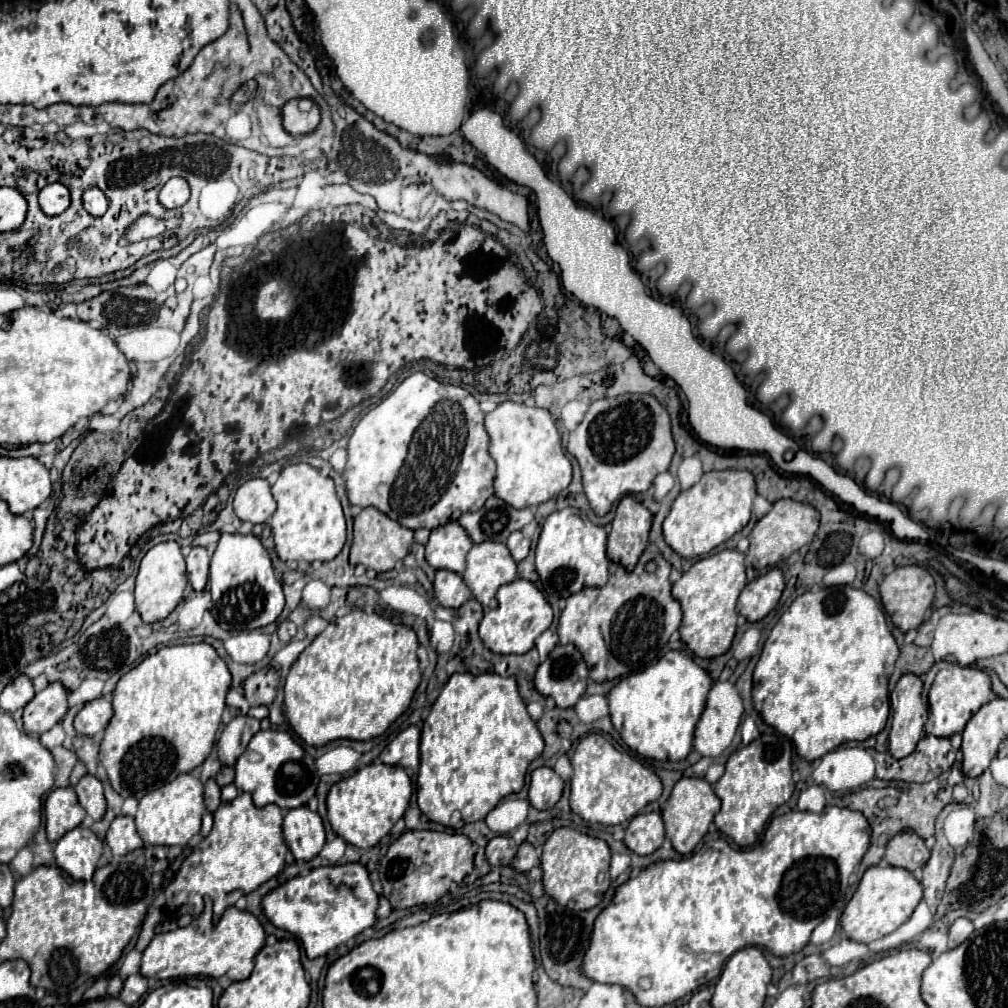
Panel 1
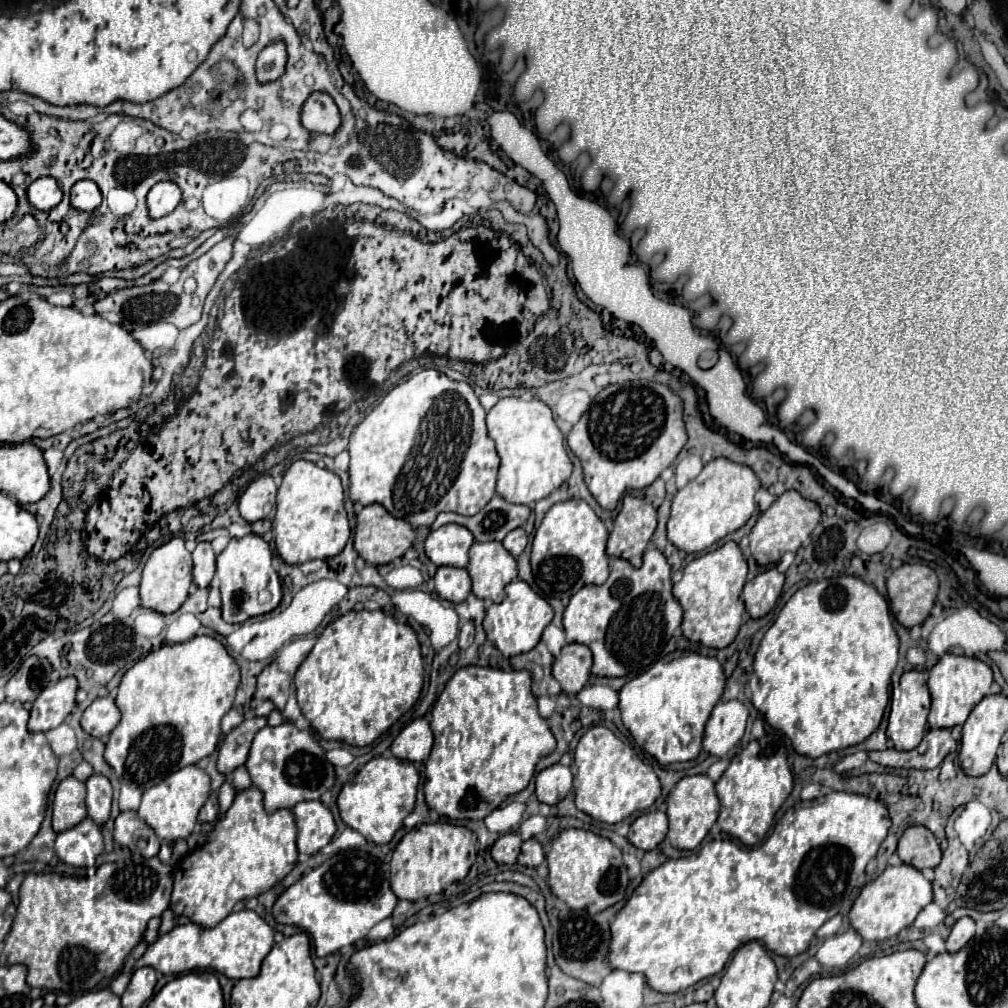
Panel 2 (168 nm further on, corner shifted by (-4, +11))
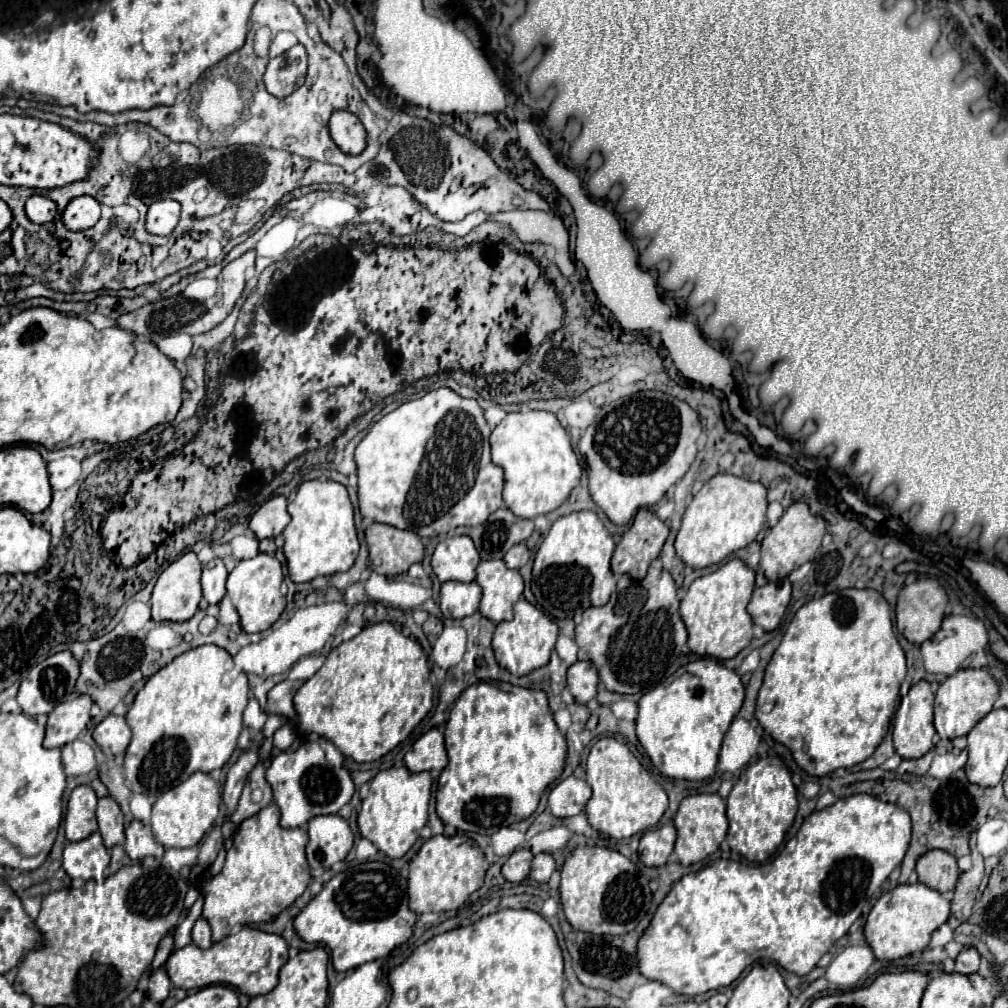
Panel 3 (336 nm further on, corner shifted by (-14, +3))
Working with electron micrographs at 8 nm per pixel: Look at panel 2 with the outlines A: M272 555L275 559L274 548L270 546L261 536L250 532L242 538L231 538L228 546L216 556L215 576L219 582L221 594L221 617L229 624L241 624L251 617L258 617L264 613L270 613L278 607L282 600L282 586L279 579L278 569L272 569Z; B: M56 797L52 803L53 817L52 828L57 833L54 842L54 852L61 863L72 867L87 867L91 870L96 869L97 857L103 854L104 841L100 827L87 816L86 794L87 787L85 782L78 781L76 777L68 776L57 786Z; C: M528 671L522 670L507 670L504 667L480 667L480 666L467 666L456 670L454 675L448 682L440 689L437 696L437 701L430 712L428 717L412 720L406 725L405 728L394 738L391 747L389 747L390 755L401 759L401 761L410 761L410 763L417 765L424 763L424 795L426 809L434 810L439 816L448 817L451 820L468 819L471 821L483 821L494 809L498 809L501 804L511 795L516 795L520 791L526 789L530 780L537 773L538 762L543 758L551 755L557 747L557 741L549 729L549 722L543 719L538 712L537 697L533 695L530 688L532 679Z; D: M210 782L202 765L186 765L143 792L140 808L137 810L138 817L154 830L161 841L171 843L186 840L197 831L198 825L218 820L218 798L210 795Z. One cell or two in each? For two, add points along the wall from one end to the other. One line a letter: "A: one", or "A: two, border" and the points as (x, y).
A: one
B: two, border (87, 816), (70, 828), (62, 830), (57, 834)
C: two, border (429, 719), (428, 724), (433, 741), (429, 755), (424, 762)
D: two, border (210, 795), (198, 811), (196, 822), (198, 824)

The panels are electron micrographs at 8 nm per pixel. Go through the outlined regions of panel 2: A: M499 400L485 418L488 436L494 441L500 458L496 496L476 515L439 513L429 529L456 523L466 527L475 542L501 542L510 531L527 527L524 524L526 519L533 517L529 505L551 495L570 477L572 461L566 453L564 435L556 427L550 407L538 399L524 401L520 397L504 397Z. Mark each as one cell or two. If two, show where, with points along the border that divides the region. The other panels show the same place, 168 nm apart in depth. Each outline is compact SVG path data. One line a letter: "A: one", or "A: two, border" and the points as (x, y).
A: two, border (497, 493), (509, 502), (525, 504), (527, 506)

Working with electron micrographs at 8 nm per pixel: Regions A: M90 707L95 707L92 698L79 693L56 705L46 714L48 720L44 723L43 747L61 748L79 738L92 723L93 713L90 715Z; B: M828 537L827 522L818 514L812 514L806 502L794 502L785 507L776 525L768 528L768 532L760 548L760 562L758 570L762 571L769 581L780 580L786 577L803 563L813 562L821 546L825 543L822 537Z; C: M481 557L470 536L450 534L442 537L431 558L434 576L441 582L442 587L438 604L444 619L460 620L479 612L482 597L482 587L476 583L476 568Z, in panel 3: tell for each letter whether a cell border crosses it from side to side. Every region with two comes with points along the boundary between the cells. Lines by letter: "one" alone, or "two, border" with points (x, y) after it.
A: one
B: one
C: two, border (474, 581), (445, 580), (441, 583)

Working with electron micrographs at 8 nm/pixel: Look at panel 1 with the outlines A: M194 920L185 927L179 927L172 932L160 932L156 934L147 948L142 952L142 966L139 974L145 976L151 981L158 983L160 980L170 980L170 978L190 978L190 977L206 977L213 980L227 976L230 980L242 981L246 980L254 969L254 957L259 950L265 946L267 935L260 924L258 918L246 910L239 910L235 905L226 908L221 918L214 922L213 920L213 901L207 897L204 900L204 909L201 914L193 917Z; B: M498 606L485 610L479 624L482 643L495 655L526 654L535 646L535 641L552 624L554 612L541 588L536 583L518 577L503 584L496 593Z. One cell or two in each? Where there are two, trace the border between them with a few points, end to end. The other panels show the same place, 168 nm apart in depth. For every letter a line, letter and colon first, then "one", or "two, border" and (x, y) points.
A: one
B: one

